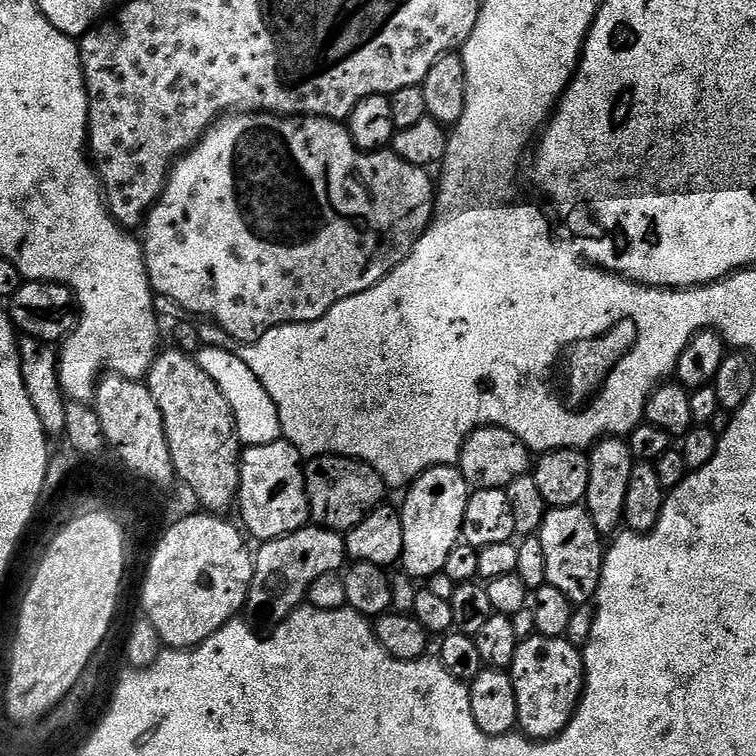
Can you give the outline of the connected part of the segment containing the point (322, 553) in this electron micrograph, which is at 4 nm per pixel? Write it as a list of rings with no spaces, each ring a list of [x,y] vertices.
[[[305,526],[288,536],[277,540],[269,540],[259,545],[260,553],[254,556],[252,570],[252,585],[248,588],[247,611],[252,611],[260,620],[265,620],[268,626],[275,626],[283,622],[286,617],[292,615],[308,599],[310,586],[322,574],[327,572],[340,572],[346,564],[346,540],[339,532],[333,532],[330,528],[319,526]]]

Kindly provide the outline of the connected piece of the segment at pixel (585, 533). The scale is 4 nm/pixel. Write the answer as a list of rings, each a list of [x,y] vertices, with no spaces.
[[[587,507],[548,508],[538,533],[546,554],[546,581],[553,584],[573,605],[584,606],[595,597],[604,569],[605,541],[594,526]]]

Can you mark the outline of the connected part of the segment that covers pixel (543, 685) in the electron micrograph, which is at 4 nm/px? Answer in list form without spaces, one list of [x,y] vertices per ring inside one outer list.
[[[532,634],[529,640],[521,639],[517,643],[510,675],[514,682],[514,694],[518,698],[516,722],[519,731],[530,740],[551,740],[553,736],[563,732],[584,694],[584,658],[581,649],[567,638]]]

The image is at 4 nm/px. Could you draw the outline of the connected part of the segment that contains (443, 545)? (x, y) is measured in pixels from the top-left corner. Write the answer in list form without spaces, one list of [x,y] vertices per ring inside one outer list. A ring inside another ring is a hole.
[[[441,466],[417,476],[406,495],[404,508],[399,509],[404,547],[402,568],[409,577],[427,578],[444,570],[450,550],[461,543],[470,489],[459,467]]]

